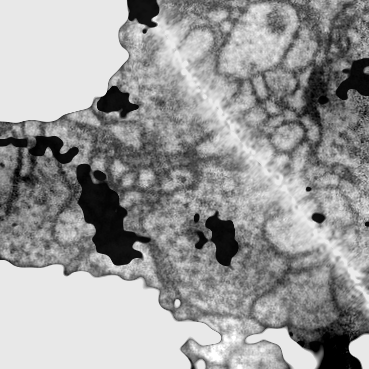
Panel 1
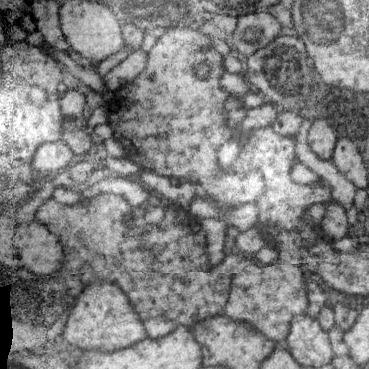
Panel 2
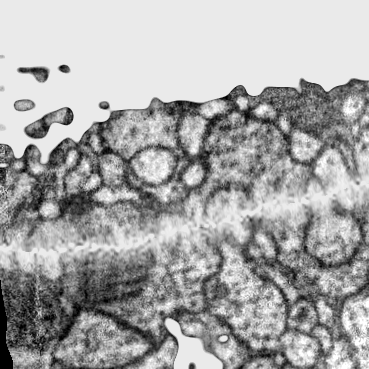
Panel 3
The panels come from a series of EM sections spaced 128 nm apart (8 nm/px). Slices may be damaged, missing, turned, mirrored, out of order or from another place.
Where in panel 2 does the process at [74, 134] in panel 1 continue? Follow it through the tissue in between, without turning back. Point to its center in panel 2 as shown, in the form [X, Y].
[301, 174]

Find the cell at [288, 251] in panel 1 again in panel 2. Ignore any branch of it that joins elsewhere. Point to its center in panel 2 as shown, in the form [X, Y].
[41, 253]

